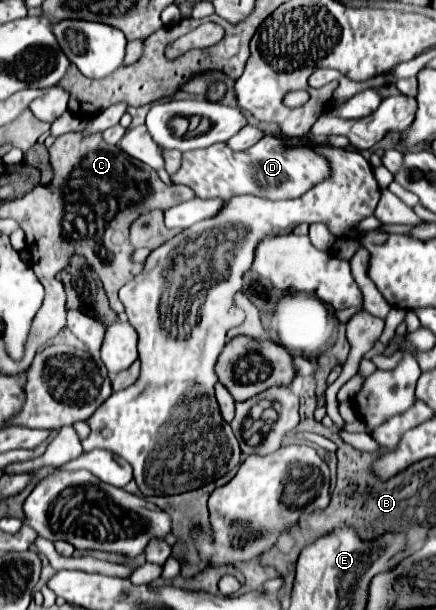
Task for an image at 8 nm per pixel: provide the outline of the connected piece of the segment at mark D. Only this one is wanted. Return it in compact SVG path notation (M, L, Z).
M266 136L248 150L234 152L226 144L212 144L202 150L184 152L180 170L172 176L174 184L190 186L200 198L232 198L238 194L256 194L270 200L298 198L306 190L332 174L326 156L310 146L286 146L276 136Z

